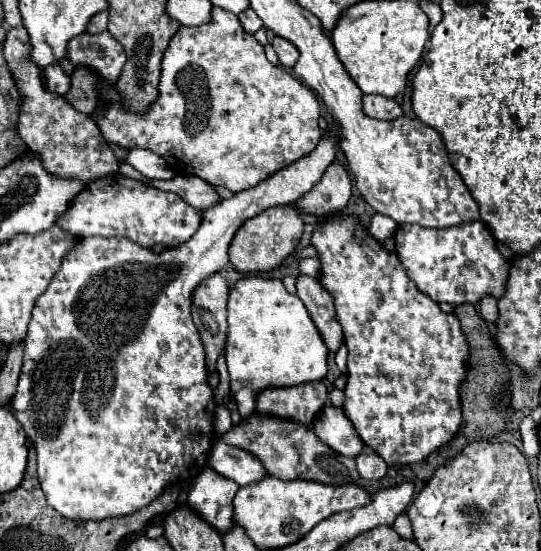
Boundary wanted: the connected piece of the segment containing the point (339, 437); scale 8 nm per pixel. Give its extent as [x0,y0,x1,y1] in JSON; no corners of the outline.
[313,403,365,457]

